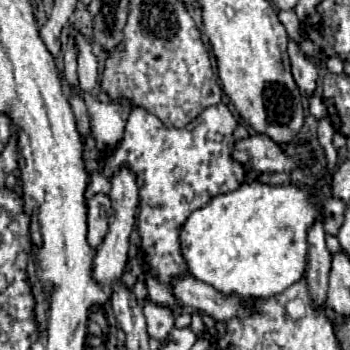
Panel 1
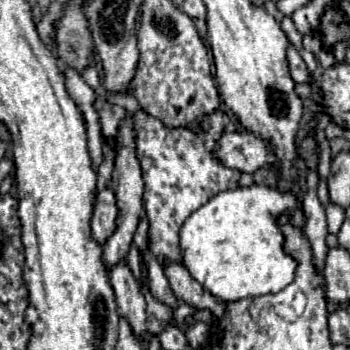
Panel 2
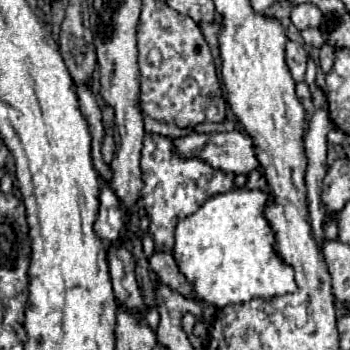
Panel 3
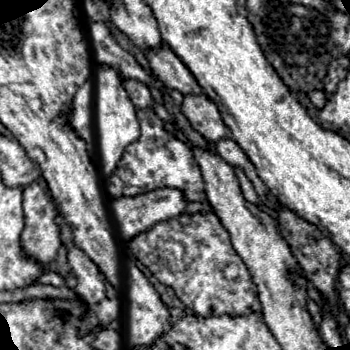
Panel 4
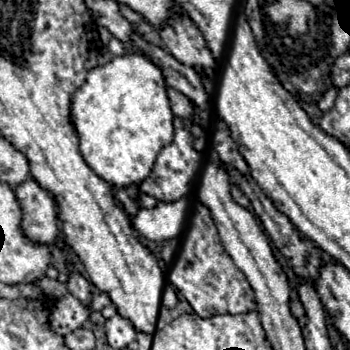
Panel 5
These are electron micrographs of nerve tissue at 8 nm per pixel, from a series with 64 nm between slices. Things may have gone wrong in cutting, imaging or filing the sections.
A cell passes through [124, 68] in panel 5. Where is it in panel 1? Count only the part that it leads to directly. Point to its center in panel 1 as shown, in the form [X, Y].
[254, 243]

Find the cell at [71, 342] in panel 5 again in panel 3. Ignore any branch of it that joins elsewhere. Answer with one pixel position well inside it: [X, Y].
[326, 58]

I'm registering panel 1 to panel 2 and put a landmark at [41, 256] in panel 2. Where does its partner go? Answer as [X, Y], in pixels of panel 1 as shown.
[44, 257]

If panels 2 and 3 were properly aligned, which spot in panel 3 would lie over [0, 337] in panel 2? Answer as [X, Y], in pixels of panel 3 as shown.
[0, 343]

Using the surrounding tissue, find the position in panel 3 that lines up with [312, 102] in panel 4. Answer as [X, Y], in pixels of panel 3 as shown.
[9, 179]

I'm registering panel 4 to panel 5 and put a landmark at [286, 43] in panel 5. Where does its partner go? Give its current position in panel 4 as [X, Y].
[287, 43]

